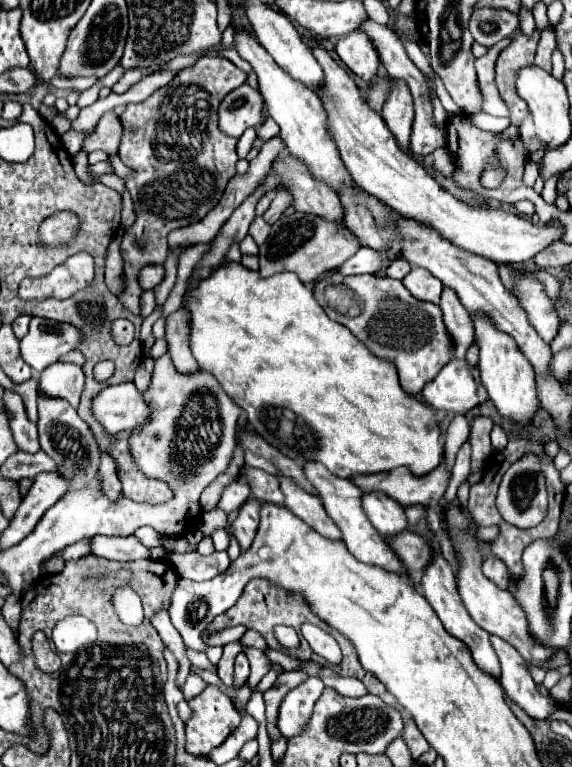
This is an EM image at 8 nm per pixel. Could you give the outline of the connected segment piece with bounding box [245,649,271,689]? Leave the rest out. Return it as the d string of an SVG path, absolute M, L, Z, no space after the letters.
M245 649L245 655L251 665L251 675L249 675L249 687L255 689L255 685L261 681L261 677L271 669L271 661L265 657L263 651L259 649Z

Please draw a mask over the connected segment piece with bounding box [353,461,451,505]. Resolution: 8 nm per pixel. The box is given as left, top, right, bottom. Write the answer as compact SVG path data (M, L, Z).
M441 461L439 467L427 475L413 475L407 467L397 467L377 475L357 475L353 481L363 493L383 491L401 505L429 505L429 501L439 501L445 495L451 481L451 471L445 467L445 461Z

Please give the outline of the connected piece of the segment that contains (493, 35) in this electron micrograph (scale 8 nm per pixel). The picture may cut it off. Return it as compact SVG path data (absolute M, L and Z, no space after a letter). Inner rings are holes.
M479 9L471 15L469 31L473 39L485 47L509 37L519 23L519 17L505 9Z

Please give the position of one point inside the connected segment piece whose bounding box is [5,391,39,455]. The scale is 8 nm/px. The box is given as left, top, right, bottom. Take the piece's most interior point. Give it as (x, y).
(24, 432)

